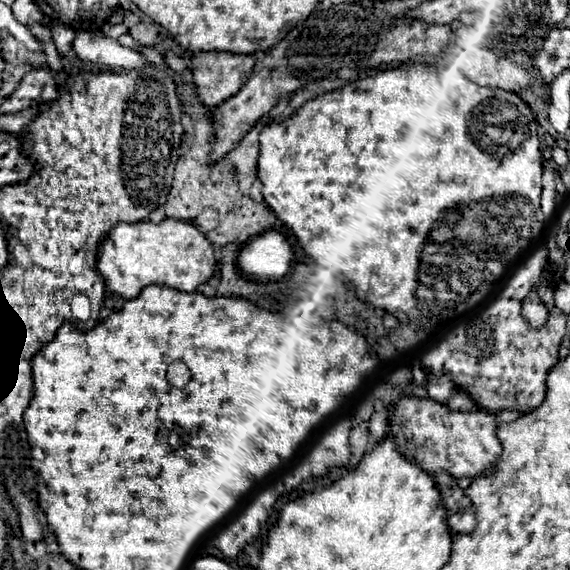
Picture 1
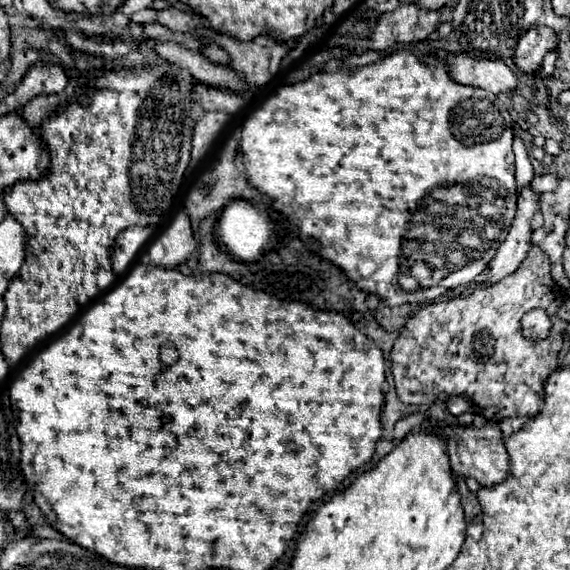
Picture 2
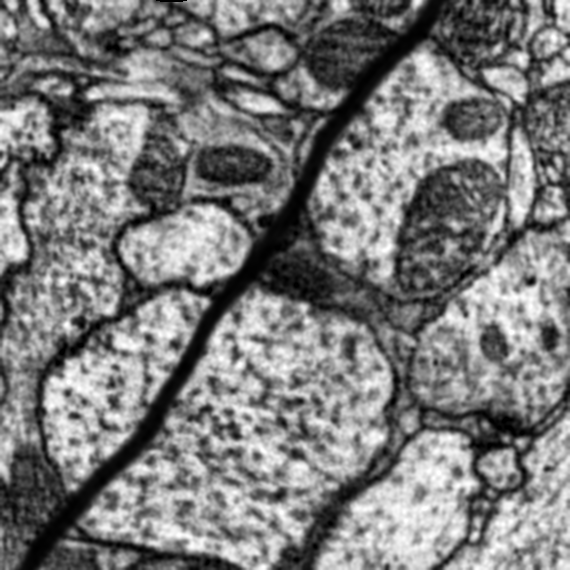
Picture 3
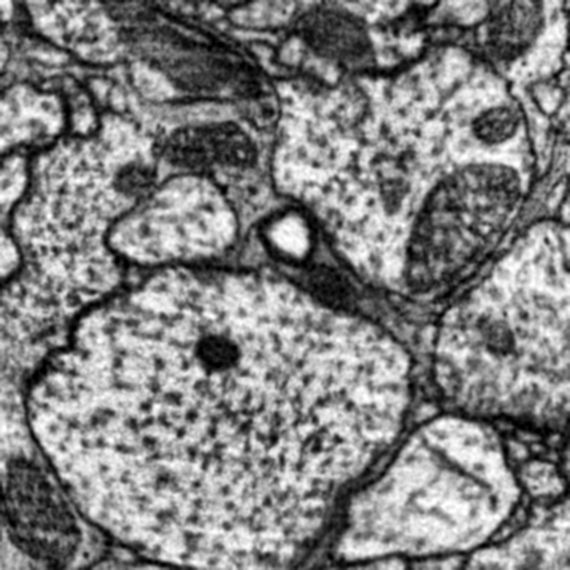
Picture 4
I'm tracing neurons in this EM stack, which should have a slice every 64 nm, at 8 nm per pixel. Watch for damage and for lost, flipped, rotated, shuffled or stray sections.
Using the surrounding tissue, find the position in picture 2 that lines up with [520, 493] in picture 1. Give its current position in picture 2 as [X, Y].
[518, 500]

